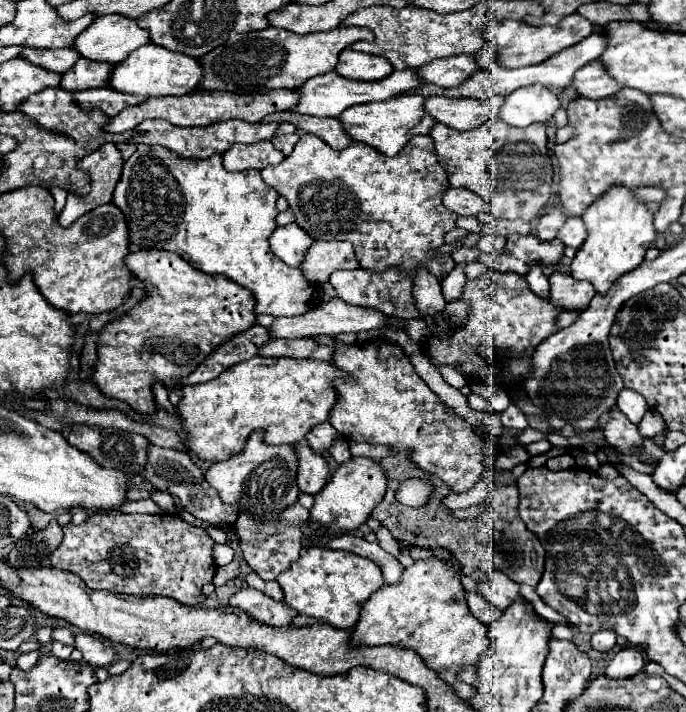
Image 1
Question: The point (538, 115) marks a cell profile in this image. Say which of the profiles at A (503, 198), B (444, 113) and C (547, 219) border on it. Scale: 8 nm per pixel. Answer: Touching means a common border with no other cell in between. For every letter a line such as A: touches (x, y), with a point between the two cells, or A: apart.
A: touches (519, 127)
B: touches (500, 107)
C: apart

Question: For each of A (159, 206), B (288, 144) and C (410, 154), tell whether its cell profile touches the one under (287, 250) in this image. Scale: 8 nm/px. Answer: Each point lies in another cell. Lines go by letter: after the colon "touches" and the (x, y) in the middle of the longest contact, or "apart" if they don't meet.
A: touches (275, 252)
B: apart
C: touches (305, 231)

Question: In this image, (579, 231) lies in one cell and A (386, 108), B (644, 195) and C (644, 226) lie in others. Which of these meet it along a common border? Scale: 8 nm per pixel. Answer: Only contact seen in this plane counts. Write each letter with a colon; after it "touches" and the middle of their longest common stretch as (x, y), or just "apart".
A: apart
B: apart
C: touches (585, 231)

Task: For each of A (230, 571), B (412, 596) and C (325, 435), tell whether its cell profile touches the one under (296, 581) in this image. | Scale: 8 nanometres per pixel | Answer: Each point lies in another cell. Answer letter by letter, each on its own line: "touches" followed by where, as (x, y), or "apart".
A: apart
B: touches (365, 602)
C: apart

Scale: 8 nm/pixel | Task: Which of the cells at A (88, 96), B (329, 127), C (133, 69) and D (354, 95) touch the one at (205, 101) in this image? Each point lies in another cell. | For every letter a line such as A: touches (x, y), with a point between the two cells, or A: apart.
A: touches (120, 111)
B: touches (273, 112)
C: touches (171, 95)
D: touches (297, 100)

